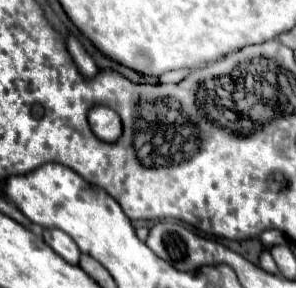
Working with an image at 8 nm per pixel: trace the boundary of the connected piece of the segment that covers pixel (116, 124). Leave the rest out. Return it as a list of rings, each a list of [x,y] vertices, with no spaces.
[[[93,107],[89,111],[89,125],[97,139],[101,139],[103,143],[117,143],[123,133],[119,115],[109,107]]]

